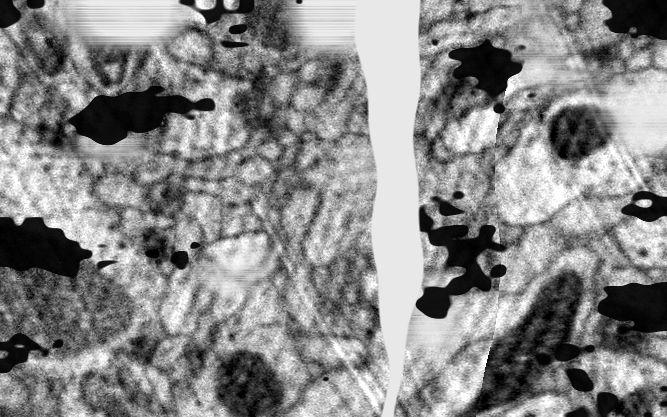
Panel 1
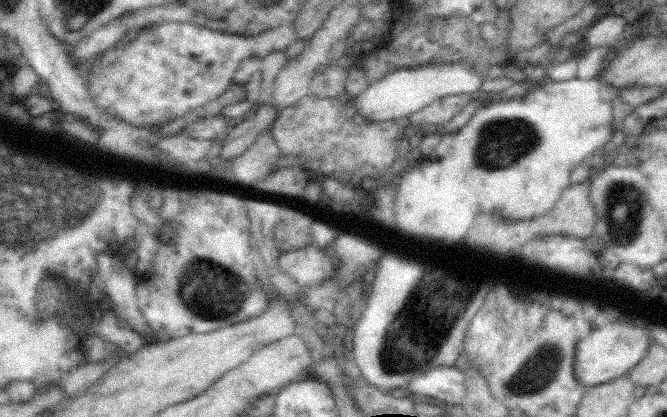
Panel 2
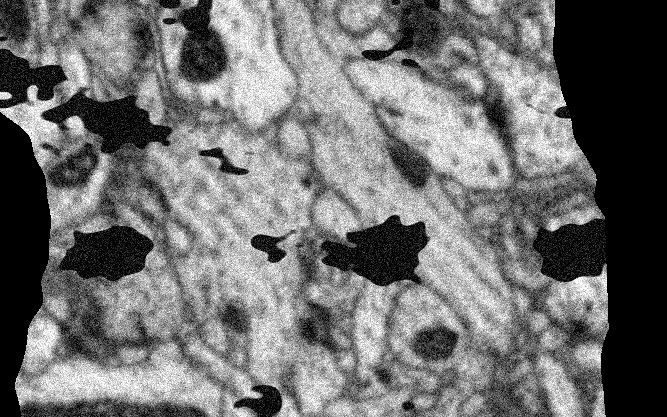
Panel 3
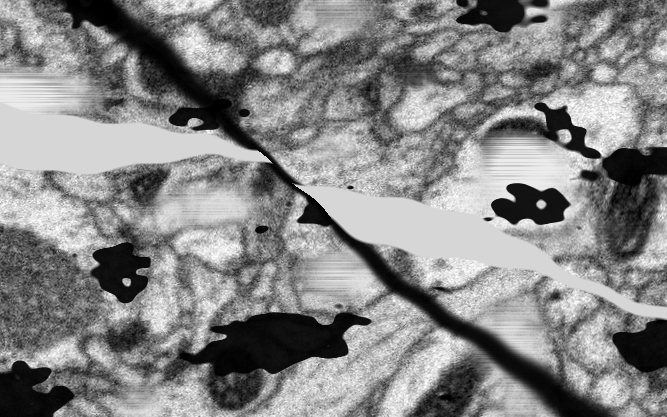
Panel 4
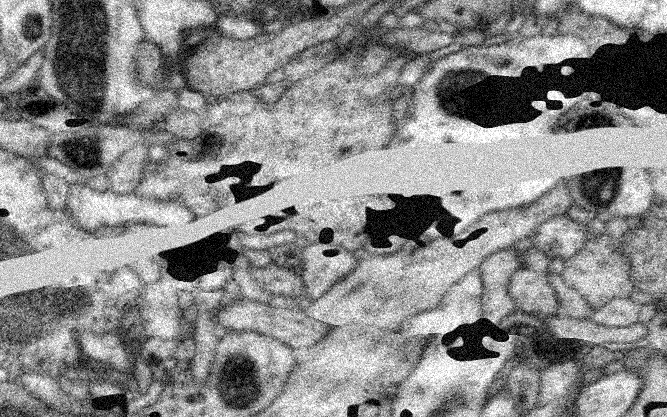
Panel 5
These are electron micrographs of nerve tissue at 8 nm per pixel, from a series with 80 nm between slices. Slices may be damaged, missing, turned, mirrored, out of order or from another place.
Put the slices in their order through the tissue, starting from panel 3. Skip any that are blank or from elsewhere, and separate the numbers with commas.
3, 5, 4, 1, 2

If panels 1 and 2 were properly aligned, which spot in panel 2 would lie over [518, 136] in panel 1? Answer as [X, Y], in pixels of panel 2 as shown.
[434, 145]

